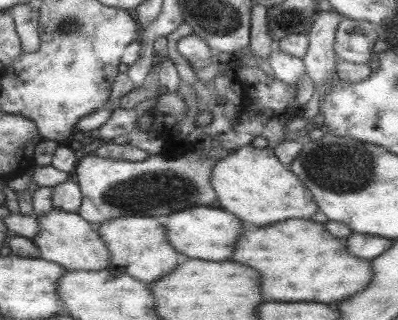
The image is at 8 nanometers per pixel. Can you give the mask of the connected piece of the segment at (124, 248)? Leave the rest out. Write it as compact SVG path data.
M167 215L124 216L105 221L100 225L101 234L107 240L107 246L111 246L111 256L115 258L114 268L135 275L135 278L142 279L143 282L157 282L163 276L179 269L188 257L179 252L171 242L167 219L169 219Z

